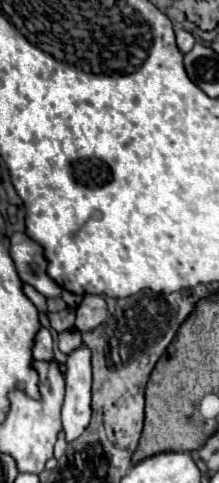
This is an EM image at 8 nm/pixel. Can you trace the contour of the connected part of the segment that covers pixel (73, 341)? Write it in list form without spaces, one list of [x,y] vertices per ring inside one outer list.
[[[68,329],[68,331],[62,331],[60,333],[60,339],[58,339],[60,351],[72,353],[80,343],[82,343],[82,339],[80,339],[80,333],[76,329]]]

